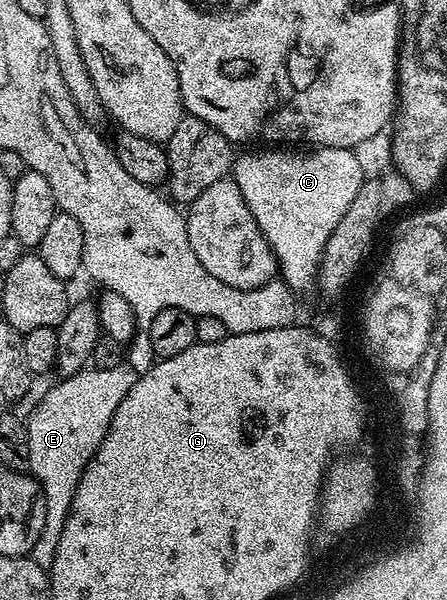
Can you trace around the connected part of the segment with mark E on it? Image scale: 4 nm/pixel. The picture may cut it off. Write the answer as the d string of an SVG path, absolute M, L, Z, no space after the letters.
M125 363L104 369L88 367L72 377L56 380L56 385L36 403L31 418L26 418L29 472L39 482L45 501L44 527L29 556L43 569L50 570L53 555L57 555L57 543L83 469L101 447L101 439L105 439L109 423L113 423L113 411L129 395L136 376Z

